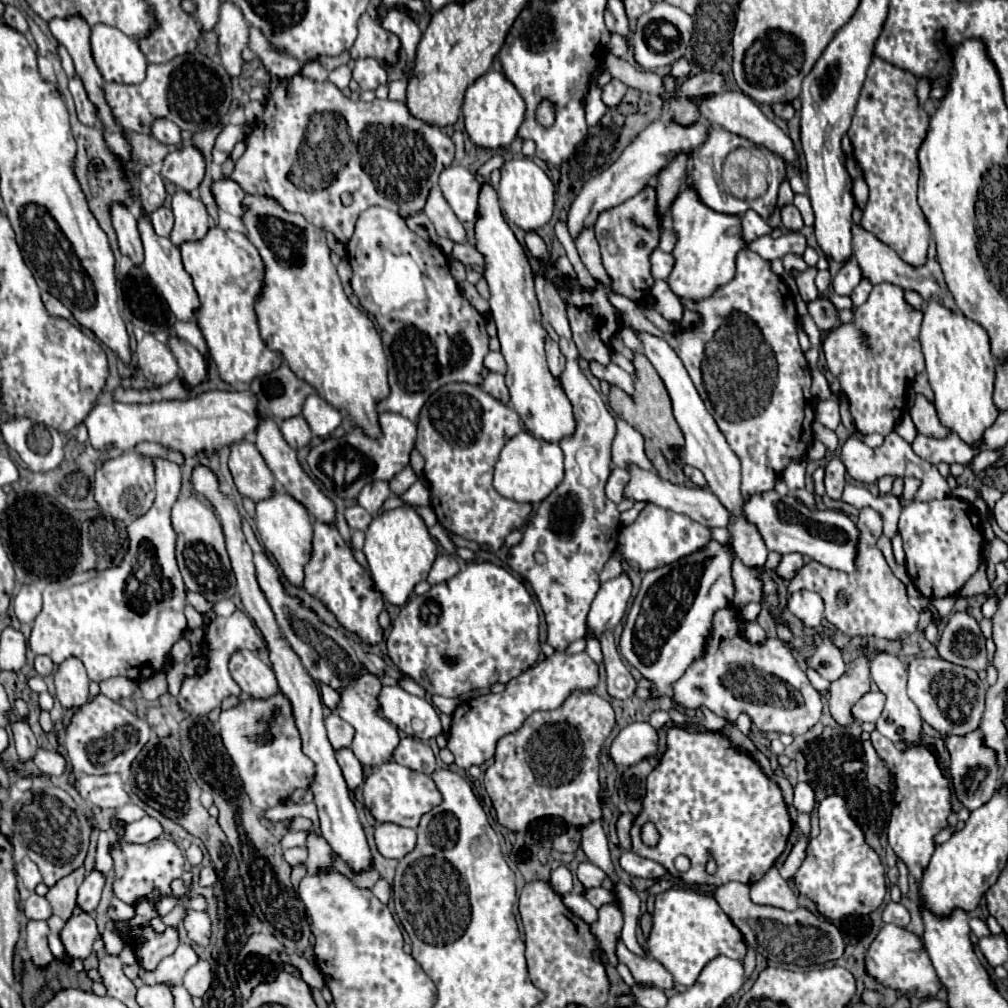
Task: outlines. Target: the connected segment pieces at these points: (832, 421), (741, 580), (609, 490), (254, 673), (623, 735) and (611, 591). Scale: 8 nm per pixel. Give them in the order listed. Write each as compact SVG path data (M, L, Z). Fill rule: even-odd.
M825 400L821 404L817 404L817 420L829 428L829 430L835 430L839 426L839 404L835 400Z
M733 554L733 584L735 584L735 598L733 606L741 610L749 602L761 602L761 580L759 580L759 570L749 568L743 562L739 562Z
M611 466L611 474L607 478L607 484L605 484L605 494L611 502L619 504L623 500L623 486L625 482L629 482L629 474L623 470L623 468L617 468L617 466Z
M251 650L233 652L229 658L229 672L239 688L255 698L269 698L279 690L271 666Z
M635 722L625 726L611 744L611 758L615 764L633 766L657 752L659 732L649 722Z
M625 574L601 584L587 616L587 632L599 638L605 630L613 630L621 622L629 598L631 580Z

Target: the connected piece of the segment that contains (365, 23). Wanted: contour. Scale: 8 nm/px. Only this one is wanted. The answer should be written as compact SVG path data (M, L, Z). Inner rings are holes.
M369 16L359 18L359 36L351 46L349 54L353 60L357 58L375 58L385 62L387 66L395 66L399 62L401 42L399 38L385 28L369 28Z

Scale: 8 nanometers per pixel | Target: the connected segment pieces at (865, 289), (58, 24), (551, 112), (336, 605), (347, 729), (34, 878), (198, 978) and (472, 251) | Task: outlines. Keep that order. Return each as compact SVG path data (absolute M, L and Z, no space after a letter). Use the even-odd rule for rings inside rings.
M861 280L861 282L859 282L859 286L857 286L857 288L853 290L853 294L851 294L853 310L855 310L857 306L861 306L861 304L867 300L869 292L871 292L871 284L869 284L869 280Z
M53 18L49 22L49 30L51 34L69 50L73 62L75 62L75 70L79 74L79 78L83 80L91 102L97 106L97 116L99 122L107 124L115 124L115 118L111 114L111 108L105 102L103 96L103 76L97 70L93 56L91 56L91 46L89 46L89 34L91 28L85 22L85 18Z
M543 102L537 110L537 120L543 124L543 126L551 126L553 124L553 118L555 118L555 108L553 104L549 102Z
M313 522L313 532L313 556L305 566L305 590L315 596L347 632L355 634L365 644L379 644L383 640L383 628L377 616L385 608L385 602L381 602L381 594L369 586L369 572L355 562L335 526Z
M333 712L331 716L325 718L325 728L327 728L327 738L329 738L333 750L341 750L341 748L351 746L355 730L337 712Z
M25 856L25 858L17 864L17 874L19 874L19 878L21 878L21 882L23 882L23 886L25 886L27 890L35 890L35 886L41 882L39 868L37 868L37 864L35 864L29 856Z
M199 960L195 966L191 966L183 978L183 986L189 990L191 996L203 996L213 980L211 966L205 960Z
M455 244L449 258L459 260L465 266L475 266L475 268L483 268L483 264L485 264L481 254L477 252L477 248L471 244Z

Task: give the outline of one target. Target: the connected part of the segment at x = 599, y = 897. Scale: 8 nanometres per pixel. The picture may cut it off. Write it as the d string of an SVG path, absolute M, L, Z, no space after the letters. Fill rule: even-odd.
M599 886L599 888L585 888L585 890L583 890L583 896L585 896L595 908L601 908L603 902L611 902L611 900L613 900L611 892L609 892L607 888L603 888L603 886Z

